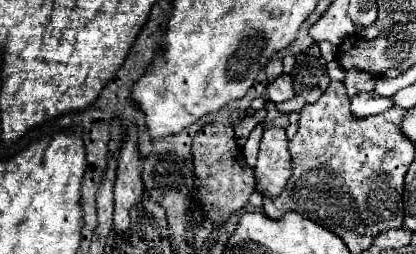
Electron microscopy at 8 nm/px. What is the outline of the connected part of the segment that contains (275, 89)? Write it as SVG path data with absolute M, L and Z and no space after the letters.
M285 74L285 76L279 76L279 78L275 78L273 82L269 82L269 86L267 86L267 96L269 96L269 100L275 102L275 104L293 98L295 92L293 92L293 84L291 84L291 76Z

